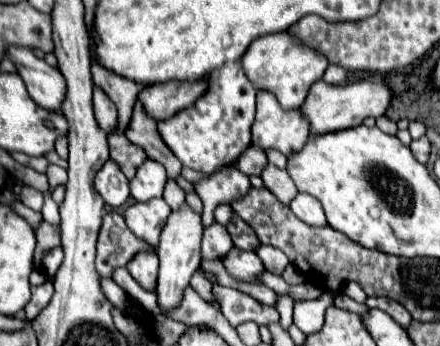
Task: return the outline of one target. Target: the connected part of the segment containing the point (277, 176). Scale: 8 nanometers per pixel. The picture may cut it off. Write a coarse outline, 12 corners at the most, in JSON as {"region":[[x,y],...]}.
{"region":[[267,164],[261,178],[281,204],[299,190],[285,170]]}

